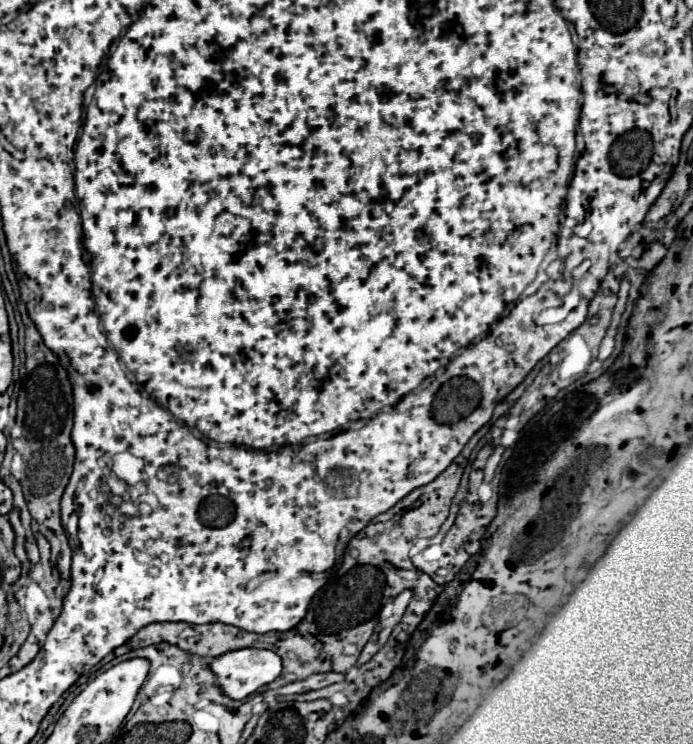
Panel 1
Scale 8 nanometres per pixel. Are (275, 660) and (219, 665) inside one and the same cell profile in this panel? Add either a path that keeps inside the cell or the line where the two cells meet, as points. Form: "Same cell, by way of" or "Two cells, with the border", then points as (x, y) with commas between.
Same cell, by way of (270, 665)

